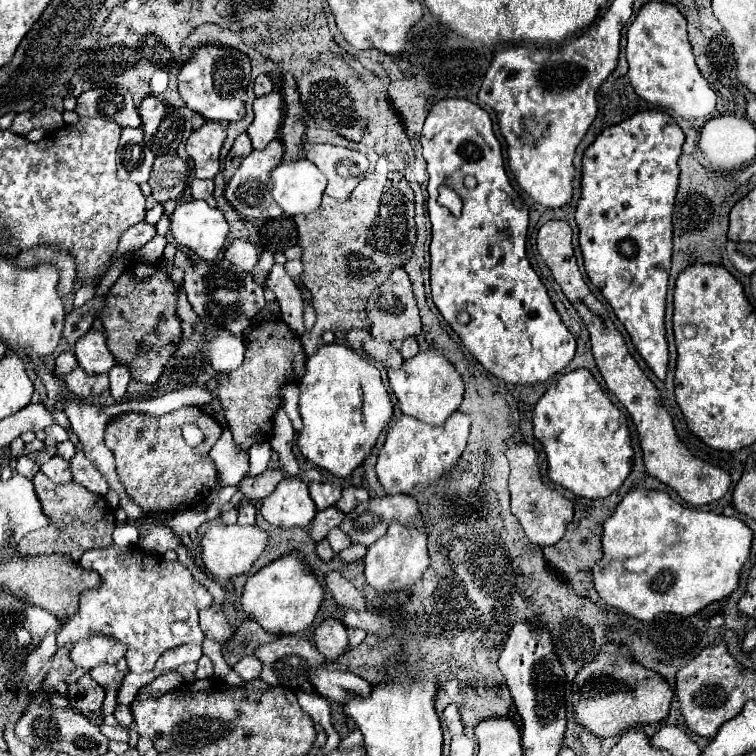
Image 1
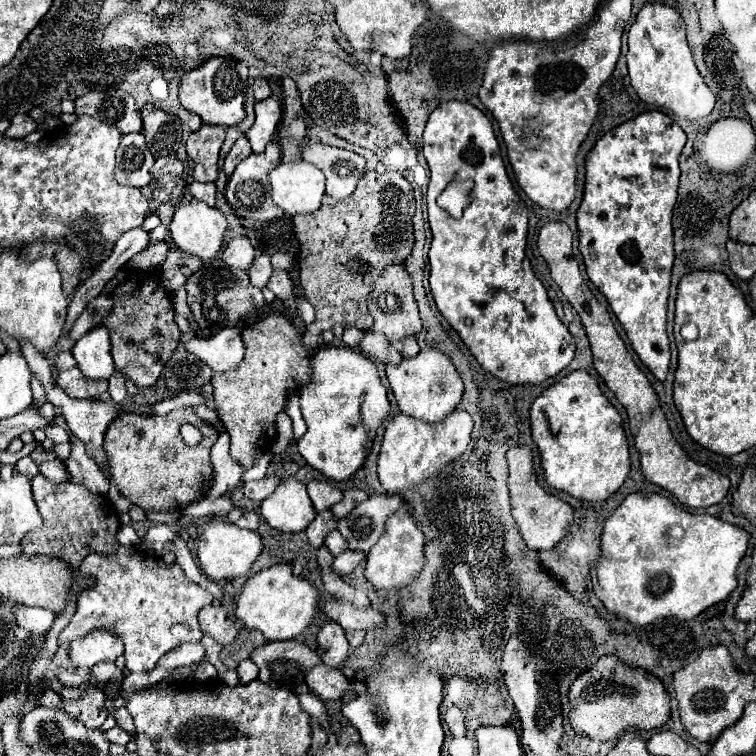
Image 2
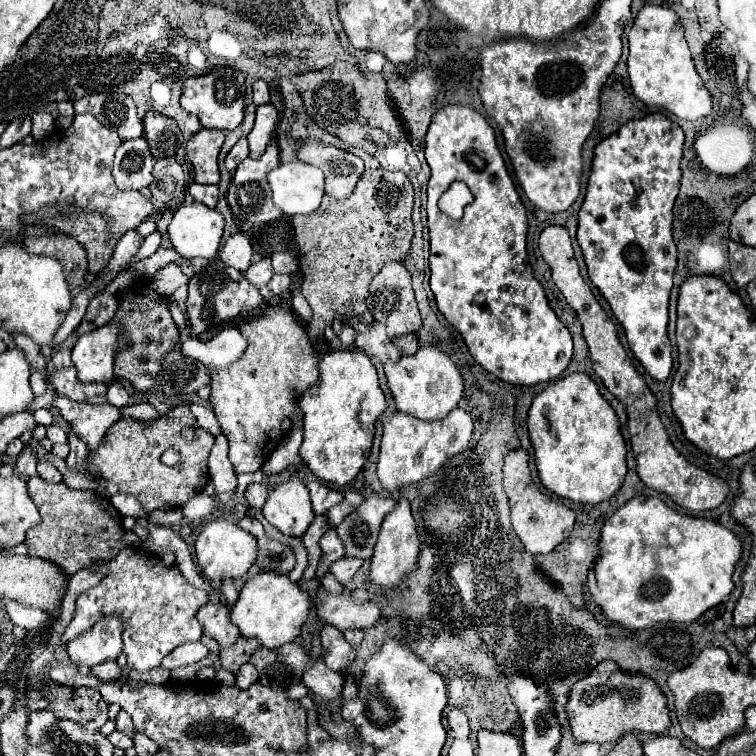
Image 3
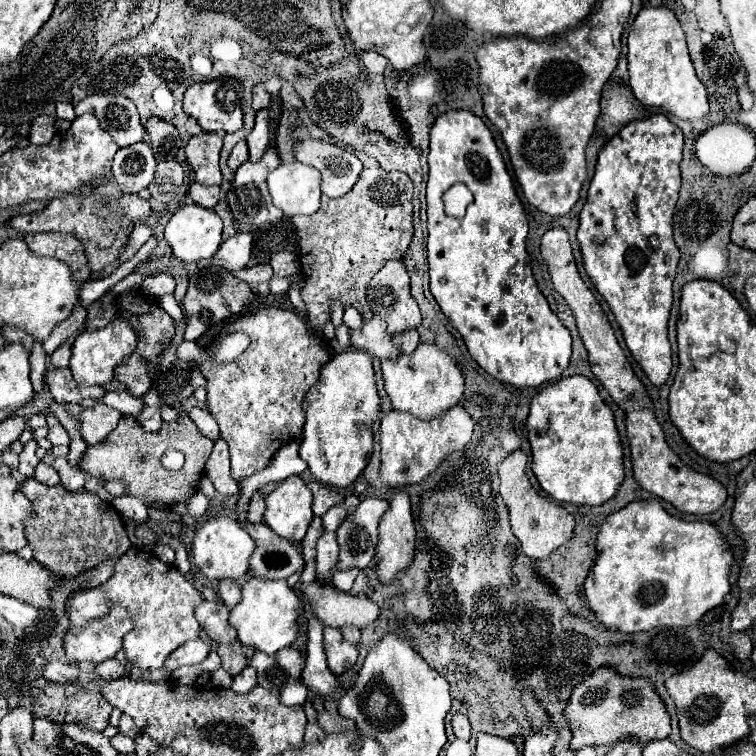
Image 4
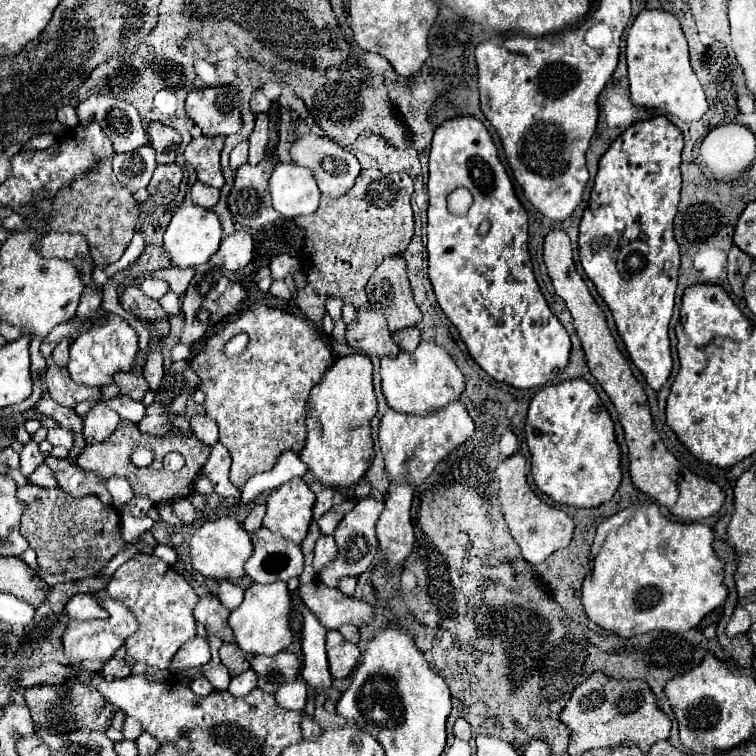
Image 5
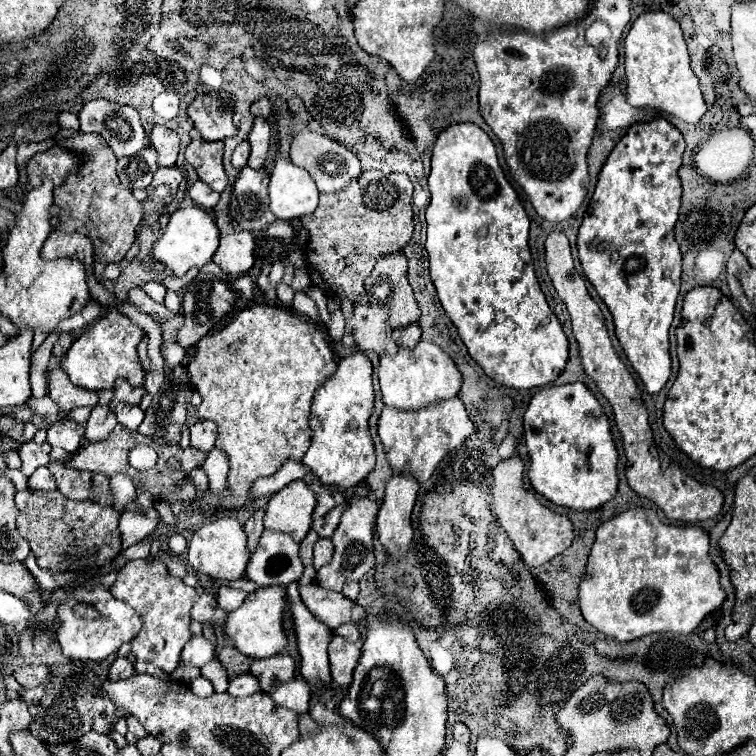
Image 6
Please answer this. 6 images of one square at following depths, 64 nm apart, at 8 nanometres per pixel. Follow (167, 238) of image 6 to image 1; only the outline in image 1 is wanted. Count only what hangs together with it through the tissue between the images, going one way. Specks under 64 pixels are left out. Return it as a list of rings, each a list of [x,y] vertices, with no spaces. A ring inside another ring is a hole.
[[[190,200],[184,202],[180,206],[176,206],[176,210],[172,212],[172,226],[170,232],[176,238],[178,246],[186,246],[190,250],[194,250],[202,260],[216,260],[218,252],[222,250],[226,236],[228,236],[228,222],[224,220],[222,212],[218,208],[210,208],[204,200]]]

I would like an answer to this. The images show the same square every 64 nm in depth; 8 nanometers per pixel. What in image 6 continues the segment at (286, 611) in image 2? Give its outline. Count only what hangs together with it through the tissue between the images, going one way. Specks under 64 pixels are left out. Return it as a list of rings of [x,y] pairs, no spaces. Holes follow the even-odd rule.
[[[276,584],[276,586],[264,586],[258,588],[254,592],[250,592],[244,600],[244,604],[228,614],[226,620],[226,636],[232,638],[234,646],[238,648],[238,652],[242,652],[244,656],[250,658],[268,658],[268,656],[276,656],[280,654],[286,644],[288,638],[284,634],[282,628],[282,614],[286,608],[286,586],[284,584]]]

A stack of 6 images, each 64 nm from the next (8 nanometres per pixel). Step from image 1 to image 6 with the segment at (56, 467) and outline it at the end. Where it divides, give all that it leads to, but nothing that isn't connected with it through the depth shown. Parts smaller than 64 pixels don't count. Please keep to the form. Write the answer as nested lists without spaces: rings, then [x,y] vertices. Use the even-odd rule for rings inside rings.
[[[36,468],[36,472],[28,478],[28,486],[32,490],[56,490],[56,482],[48,468]]]

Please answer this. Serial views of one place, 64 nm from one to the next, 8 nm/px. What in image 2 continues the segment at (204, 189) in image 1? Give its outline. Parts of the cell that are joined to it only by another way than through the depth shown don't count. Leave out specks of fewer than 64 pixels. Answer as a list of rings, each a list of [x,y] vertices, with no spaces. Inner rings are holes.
[[[192,182],[188,188],[196,200],[202,200],[208,206],[214,206],[214,194],[216,194],[214,182]]]

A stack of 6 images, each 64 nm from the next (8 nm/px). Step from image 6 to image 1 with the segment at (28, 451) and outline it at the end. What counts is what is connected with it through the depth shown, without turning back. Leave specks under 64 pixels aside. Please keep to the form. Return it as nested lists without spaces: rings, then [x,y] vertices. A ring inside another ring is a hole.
[[[22,456],[22,458],[18,458],[16,472],[18,472],[18,474],[24,474],[26,478],[34,478],[34,474],[36,474],[36,472],[40,472],[40,466],[38,466],[34,460],[30,460],[30,458]]]

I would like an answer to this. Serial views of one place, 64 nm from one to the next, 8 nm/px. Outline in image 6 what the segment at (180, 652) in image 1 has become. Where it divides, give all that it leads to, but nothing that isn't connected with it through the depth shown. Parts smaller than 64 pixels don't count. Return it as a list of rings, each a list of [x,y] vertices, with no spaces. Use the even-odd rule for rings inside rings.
[[[192,636],[180,654],[178,666],[180,668],[186,668],[186,666],[202,668],[204,664],[212,662],[212,658],[214,658],[214,646],[210,644],[210,640],[206,640],[204,636]]]

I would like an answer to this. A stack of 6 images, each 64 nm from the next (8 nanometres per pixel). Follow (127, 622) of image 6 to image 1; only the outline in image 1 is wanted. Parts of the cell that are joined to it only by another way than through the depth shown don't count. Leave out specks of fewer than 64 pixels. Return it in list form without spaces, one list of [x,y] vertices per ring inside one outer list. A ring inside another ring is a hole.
[[[94,636],[88,640],[80,640],[74,644],[70,658],[76,666],[84,670],[92,670],[100,664],[116,664],[124,658],[126,648],[108,636]]]

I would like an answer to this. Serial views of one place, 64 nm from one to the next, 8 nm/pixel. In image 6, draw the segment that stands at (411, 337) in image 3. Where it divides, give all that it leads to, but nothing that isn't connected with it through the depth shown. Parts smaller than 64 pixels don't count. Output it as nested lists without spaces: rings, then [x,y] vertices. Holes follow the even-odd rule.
[[[412,324],[412,326],[394,330],[392,336],[398,346],[412,350],[420,342],[420,334],[422,334],[422,330],[418,328],[418,324]]]

